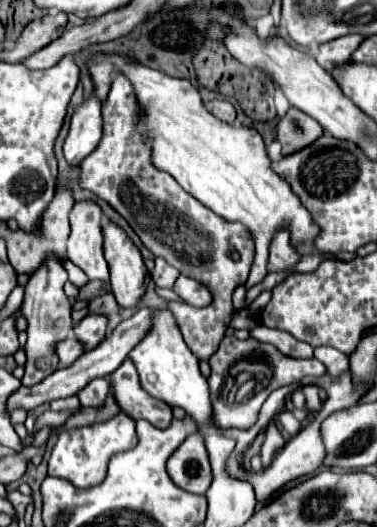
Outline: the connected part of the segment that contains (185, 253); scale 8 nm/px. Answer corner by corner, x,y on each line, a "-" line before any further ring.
118,76
102,106
104,138
80,164
80,186
106,200
154,256
164,258
182,276
194,278
210,288
212,302
204,308
168,302
168,310
174,314
188,348
198,360
208,360
218,350
234,314
232,292
240,284
246,284
254,260
254,240
242,224
228,222
210,212
210,208
184,192
170,174
158,172
150,164
150,146
136,128
138,110
130,82

